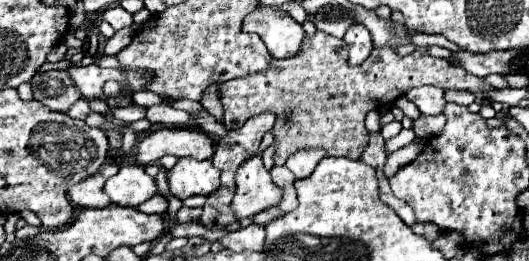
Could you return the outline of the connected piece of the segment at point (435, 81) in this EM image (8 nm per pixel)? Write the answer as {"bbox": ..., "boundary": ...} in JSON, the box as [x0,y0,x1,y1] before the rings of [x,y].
{"bbox":[220,31,492,165],"boundary":[[[316,31],[312,37],[304,37],[300,55],[274,59],[270,69],[260,75],[246,75],[224,83],[220,87],[220,101],[224,105],[224,125],[228,129],[238,129],[248,117],[264,111],[274,111],[278,115],[274,125],[274,165],[284,165],[296,149],[324,149],[332,157],[360,159],[368,145],[368,131],[362,121],[366,113],[392,103],[410,89],[422,85],[468,89],[479,99],[483,99],[484,91],[492,89],[482,77],[448,65],[446,59],[426,55],[424,47],[416,47],[414,53],[406,57],[400,57],[388,47],[374,49],[362,65],[350,67],[344,39]]]}

